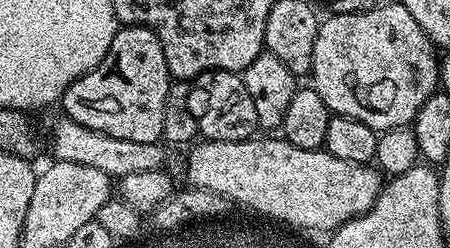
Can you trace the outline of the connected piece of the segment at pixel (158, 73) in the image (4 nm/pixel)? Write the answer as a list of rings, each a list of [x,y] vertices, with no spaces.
[[[143,25],[120,27],[103,59],[65,91],[62,113],[74,123],[82,123],[82,127],[90,127],[114,139],[157,143],[164,135],[169,88],[166,55],[162,55],[162,43],[154,30],[145,29]]]

